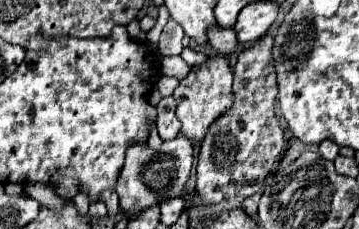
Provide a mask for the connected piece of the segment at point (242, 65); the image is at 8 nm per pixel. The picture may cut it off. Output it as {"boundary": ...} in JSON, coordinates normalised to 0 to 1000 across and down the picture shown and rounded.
{"boundary":[[[755,118],[699,214],[660,249],[649,459],[593,528],[571,607],[560,616],[549,721],[554,860],[588,886],[593,921],[666,904],[682,860],[716,843],[755,755],[749,703],[772,703],[794,651],[788,555],[766,493],[772,441],[772,319],[760,266],[760,162],[772,118]]]}

